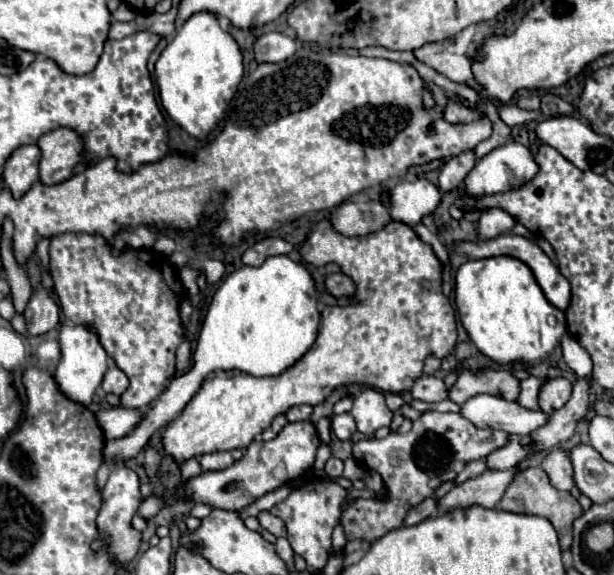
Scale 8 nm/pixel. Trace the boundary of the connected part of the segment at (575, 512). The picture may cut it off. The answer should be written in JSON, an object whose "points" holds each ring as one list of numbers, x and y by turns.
{"points":[[526,468,526,470,516,472,514,480,508,484,508,488,500,500,500,508,506,512,514,512,514,514,534,514,534,516,544,516,546,520,550,520,558,532,562,550,570,548,570,544,572,544,572,522,576,518,580,518,584,512,582,506,578,504,578,500,570,492,560,492,550,484,548,474,542,468]]}

